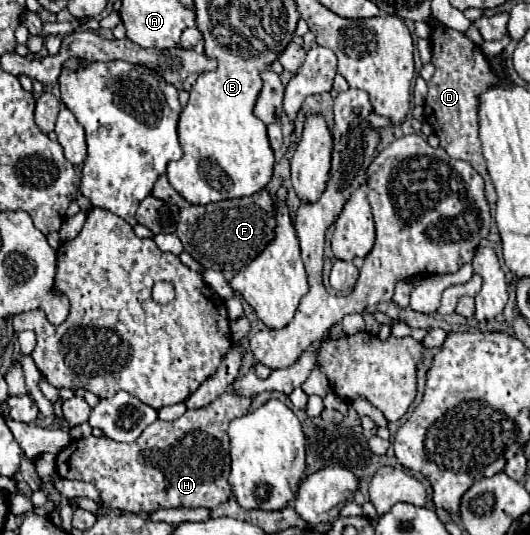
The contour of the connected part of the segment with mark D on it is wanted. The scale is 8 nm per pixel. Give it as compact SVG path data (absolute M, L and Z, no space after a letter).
M435 19L431 21L431 51L433 51L433 65L435 75L431 77L429 93L425 99L425 121L433 127L439 137L441 147L453 159L463 159L471 163L471 167L483 177L485 181L485 197L491 207L495 207L495 191L493 183L487 175L487 163L481 151L479 139L479 95L495 85L499 85L499 77L493 73L491 63L483 55L481 47L469 41L463 33L443 27Z

